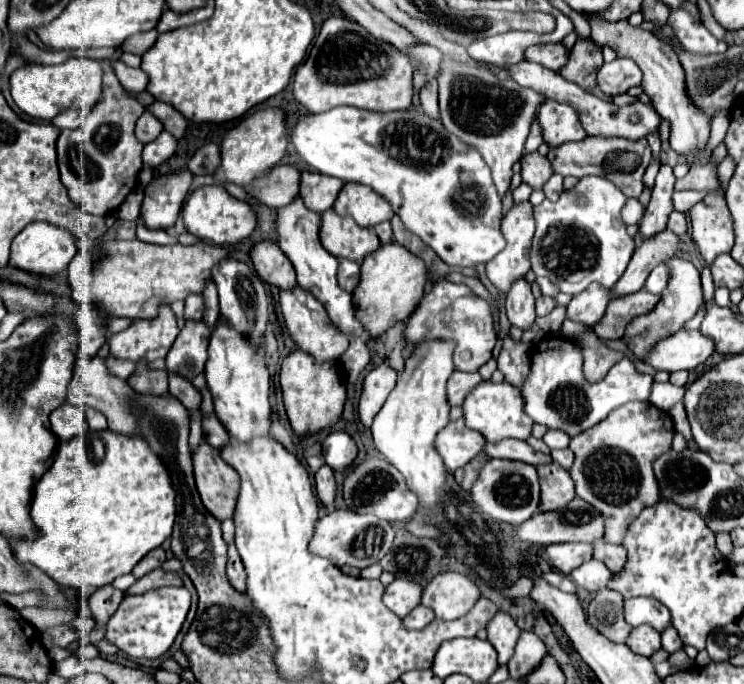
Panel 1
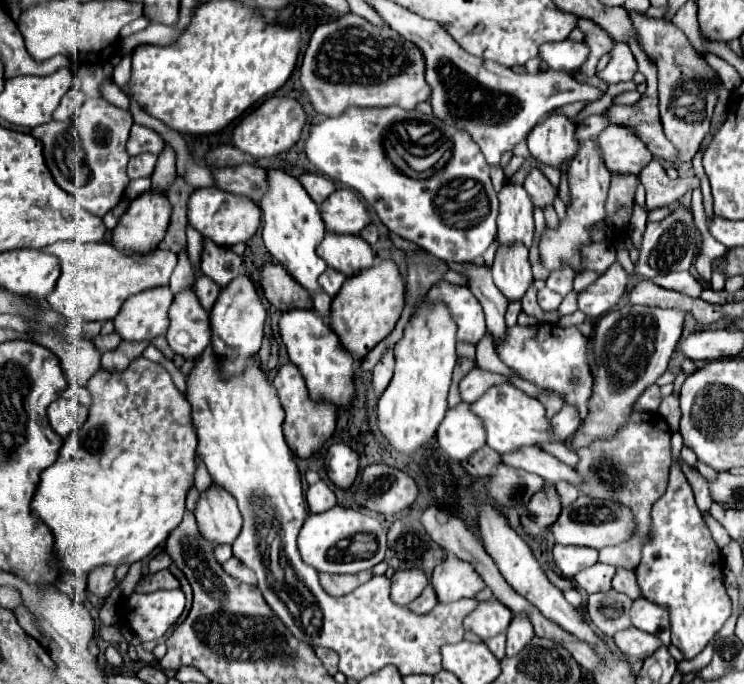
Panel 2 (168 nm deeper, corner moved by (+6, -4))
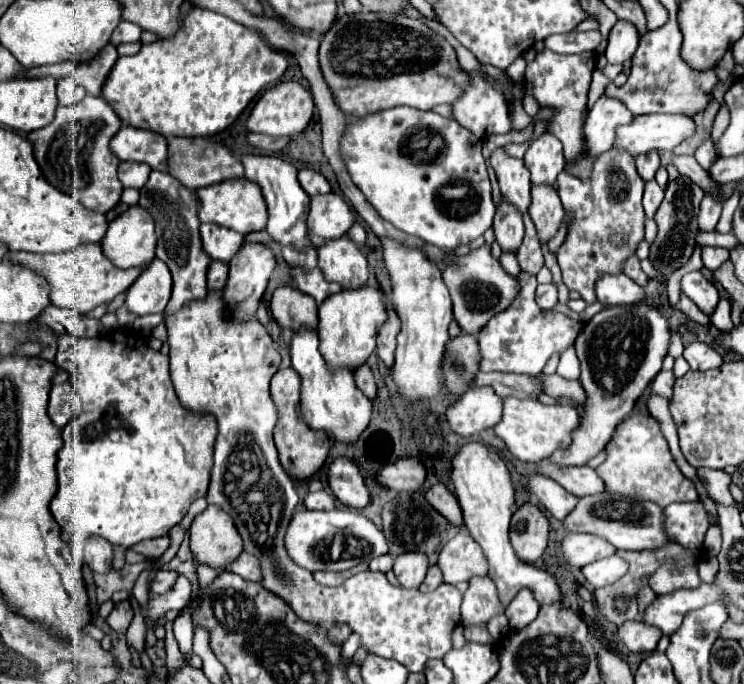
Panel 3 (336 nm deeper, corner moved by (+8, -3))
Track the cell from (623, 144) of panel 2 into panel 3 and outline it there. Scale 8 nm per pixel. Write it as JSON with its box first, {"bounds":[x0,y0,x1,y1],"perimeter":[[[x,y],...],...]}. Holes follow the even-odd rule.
{"bounds":[615,115,695,157],"perimeter":[[[639,115],[631,125],[617,129],[615,145],[627,149],[635,157],[649,149],[673,151],[681,141],[693,137],[693,133],[695,125],[687,115]]]}

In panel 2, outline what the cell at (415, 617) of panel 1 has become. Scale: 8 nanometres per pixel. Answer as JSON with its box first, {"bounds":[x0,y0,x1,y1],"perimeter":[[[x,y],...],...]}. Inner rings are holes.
{"bounds":[409,586,437,614],"perimeter":[[[427,586],[427,588],[423,590],[423,594],[409,604],[409,610],[415,612],[415,614],[429,614],[429,610],[435,608],[435,604],[437,604],[437,596],[435,596],[433,588]]]}

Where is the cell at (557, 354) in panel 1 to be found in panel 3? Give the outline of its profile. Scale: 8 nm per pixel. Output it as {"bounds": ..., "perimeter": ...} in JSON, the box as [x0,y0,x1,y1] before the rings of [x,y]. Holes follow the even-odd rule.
{"bounds":[477,273,581,375],"perimeter":[[[519,273],[519,295],[501,313],[497,313],[477,335],[481,347],[483,373],[529,373],[539,375],[551,353],[563,353],[579,335],[581,323],[557,311],[543,311],[535,303],[535,275]]]}

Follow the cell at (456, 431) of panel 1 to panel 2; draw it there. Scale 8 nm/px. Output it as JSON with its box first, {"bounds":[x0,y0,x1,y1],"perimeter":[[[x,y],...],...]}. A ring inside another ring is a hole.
{"bounds":[437,402,485,462],"perimeter":[[[461,402],[457,408],[447,410],[437,428],[437,442],[441,450],[455,462],[467,460],[473,452],[485,446],[485,430],[481,420]]]}

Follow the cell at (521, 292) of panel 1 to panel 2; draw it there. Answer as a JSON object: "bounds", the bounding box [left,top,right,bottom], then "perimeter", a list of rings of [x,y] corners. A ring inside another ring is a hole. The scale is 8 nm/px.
{"bounds":[491,244,533,302],"perimeter":[[[523,244],[503,248],[495,254],[491,268],[493,282],[509,302],[521,300],[533,282],[527,254],[529,250]]]}

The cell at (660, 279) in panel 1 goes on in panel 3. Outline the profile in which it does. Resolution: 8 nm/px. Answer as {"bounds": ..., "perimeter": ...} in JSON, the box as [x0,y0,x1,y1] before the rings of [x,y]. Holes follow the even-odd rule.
{"bounds":[681,271,721,315],"perimeter":[[[691,271],[683,275],[681,279],[681,289],[687,293],[687,297],[705,313],[713,315],[717,309],[717,303],[721,301],[721,295],[713,283],[709,283],[699,271]]]}

